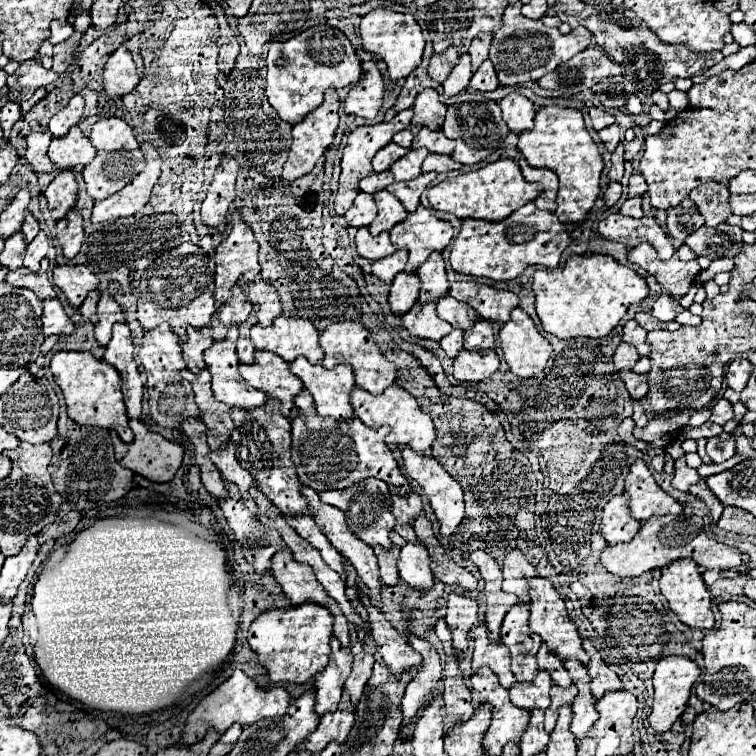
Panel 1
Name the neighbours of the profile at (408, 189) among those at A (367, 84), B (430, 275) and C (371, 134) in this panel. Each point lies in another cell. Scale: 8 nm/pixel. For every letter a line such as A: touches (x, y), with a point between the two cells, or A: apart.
A: apart
B: apart
C: apart

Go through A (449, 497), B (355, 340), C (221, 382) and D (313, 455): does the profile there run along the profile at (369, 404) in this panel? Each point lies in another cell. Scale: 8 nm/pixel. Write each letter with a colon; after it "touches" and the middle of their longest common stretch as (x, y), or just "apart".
A: touches (412, 449)
B: touches (374, 393)
C: apart
D: touches (375, 427)

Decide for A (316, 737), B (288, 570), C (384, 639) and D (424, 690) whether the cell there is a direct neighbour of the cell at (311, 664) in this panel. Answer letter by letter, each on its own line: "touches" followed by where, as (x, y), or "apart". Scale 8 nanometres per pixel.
A: apart
B: touches (323, 607)
C: apart
D: apart

